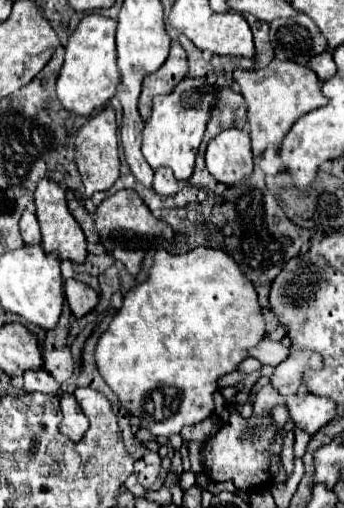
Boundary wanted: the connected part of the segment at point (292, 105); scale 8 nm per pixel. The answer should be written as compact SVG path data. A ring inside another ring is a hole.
M275 58L264 68L237 69L233 72L233 78L239 84L241 94L249 106L247 120L249 120L253 154L261 154L269 146L279 148L285 134L291 130L297 118L327 104L327 98L323 98L321 94L321 82L315 76L315 72L290 60L281 61Z

